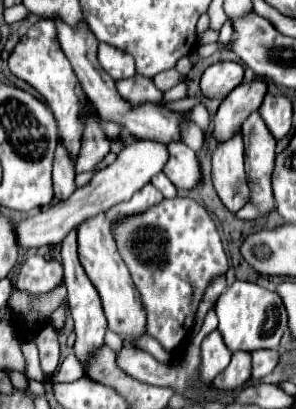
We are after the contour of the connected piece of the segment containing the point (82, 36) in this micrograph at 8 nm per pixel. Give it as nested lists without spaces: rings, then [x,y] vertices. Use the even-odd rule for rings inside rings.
[[[52,17],[50,19],[56,25],[56,33],[58,33],[58,41],[60,47],[64,51],[64,55],[70,59],[72,69],[86,93],[86,97],[96,105],[100,117],[104,121],[112,121],[120,127],[124,127],[126,131],[130,131],[136,139],[150,139],[150,141],[160,141],[160,143],[170,143],[170,141],[178,141],[178,113],[166,109],[160,103],[140,103],[140,105],[132,105],[130,101],[122,99],[122,95],[116,89],[114,79],[104,73],[104,69],[98,65],[96,61],[96,47],[98,47],[98,39],[94,37],[94,33],[90,31],[90,27],[86,23],[78,23],[76,27],[66,25],[60,17]]]

